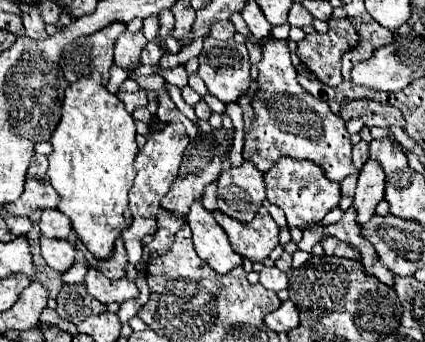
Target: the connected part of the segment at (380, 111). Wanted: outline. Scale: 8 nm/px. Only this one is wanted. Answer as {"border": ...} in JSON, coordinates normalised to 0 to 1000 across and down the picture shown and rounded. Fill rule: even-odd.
{"border":[[[831,292],[821,304],[802,310],[802,345],[816,357],[821,345],[849,345],[864,374],[873,368],[915,374],[936,368],[951,374],[955,365],[953,345],[939,316],[892,304],[878,292]]]}

